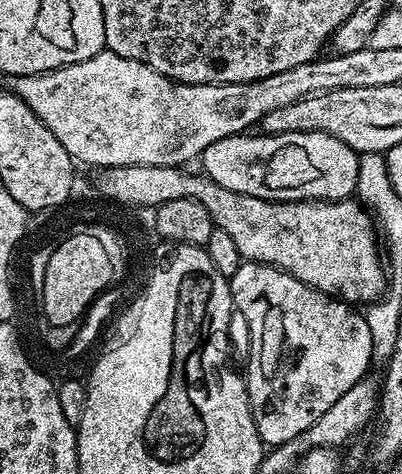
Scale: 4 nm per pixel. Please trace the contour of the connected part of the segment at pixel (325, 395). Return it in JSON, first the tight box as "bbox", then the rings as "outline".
{"bbox":[230,261,373,447],"outline":[[[244,261],[238,271],[230,278],[232,287],[232,304],[235,312],[244,316],[248,324],[248,337],[252,346],[248,349],[248,402],[258,427],[258,435],[265,446],[275,447],[284,441],[302,435],[354,383],[361,381],[369,372],[368,364],[373,364],[372,336],[367,316],[363,312],[355,313],[349,302],[339,297],[327,297],[322,291],[294,279],[288,273],[272,265],[259,265],[257,261]]]}

